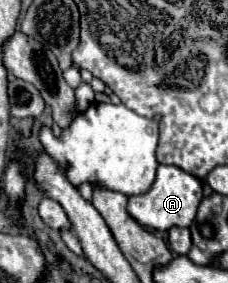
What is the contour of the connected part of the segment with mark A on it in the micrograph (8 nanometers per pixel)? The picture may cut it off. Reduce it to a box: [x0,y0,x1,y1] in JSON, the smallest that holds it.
[127,166,203,230]

